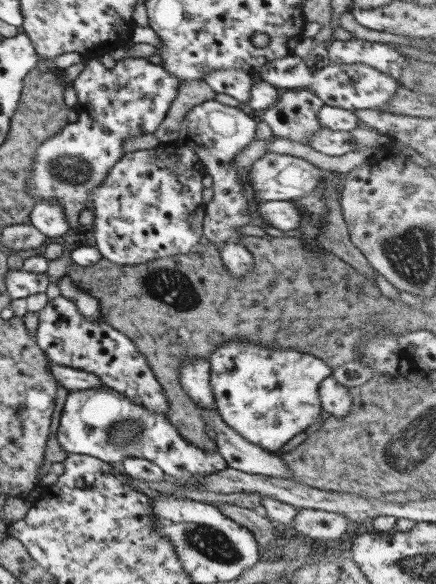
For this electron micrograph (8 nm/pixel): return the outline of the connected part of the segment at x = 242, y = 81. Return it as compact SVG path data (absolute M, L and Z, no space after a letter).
M216 69L204 75L213 91L234 97L238 106L247 109L252 88L252 73L241 69Z

